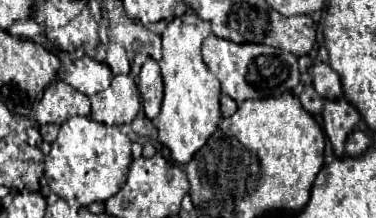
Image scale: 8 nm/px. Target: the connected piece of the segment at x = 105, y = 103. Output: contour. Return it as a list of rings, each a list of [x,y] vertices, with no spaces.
[[[114,75],[108,89],[90,97],[92,119],[106,125],[130,123],[140,109],[140,93],[130,75]]]

